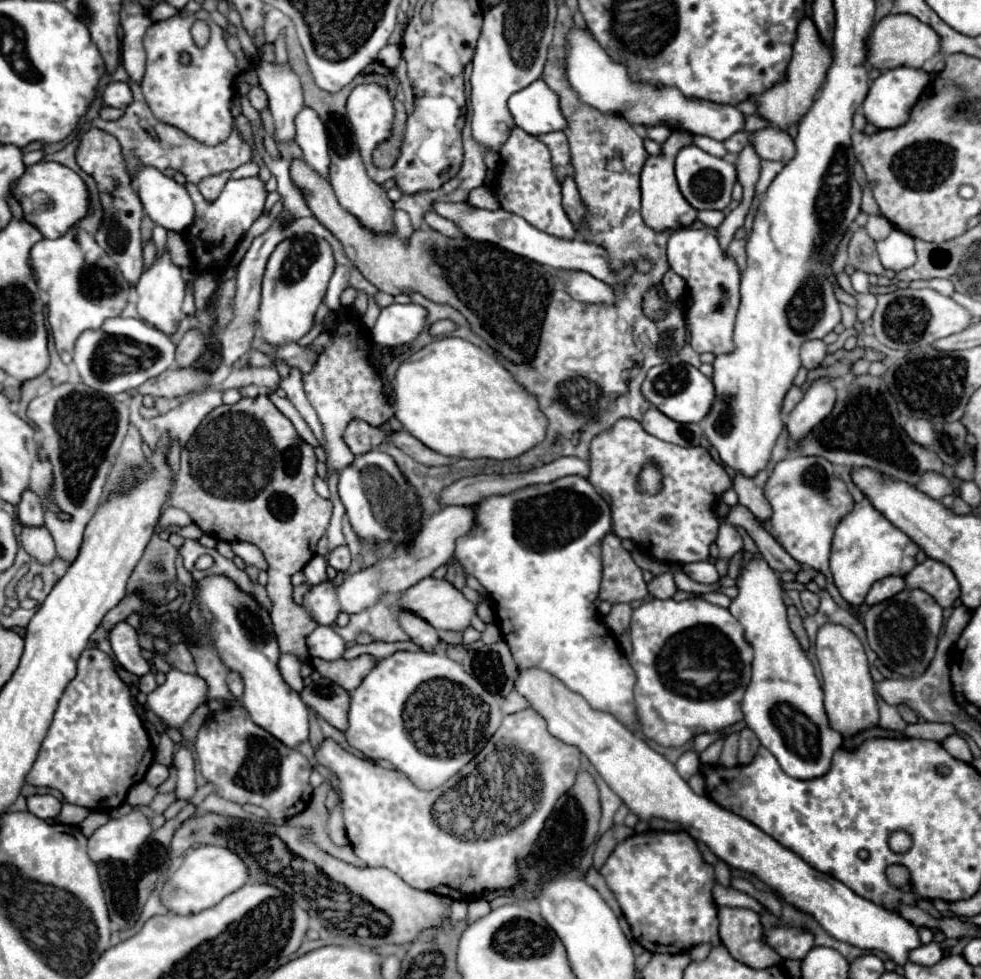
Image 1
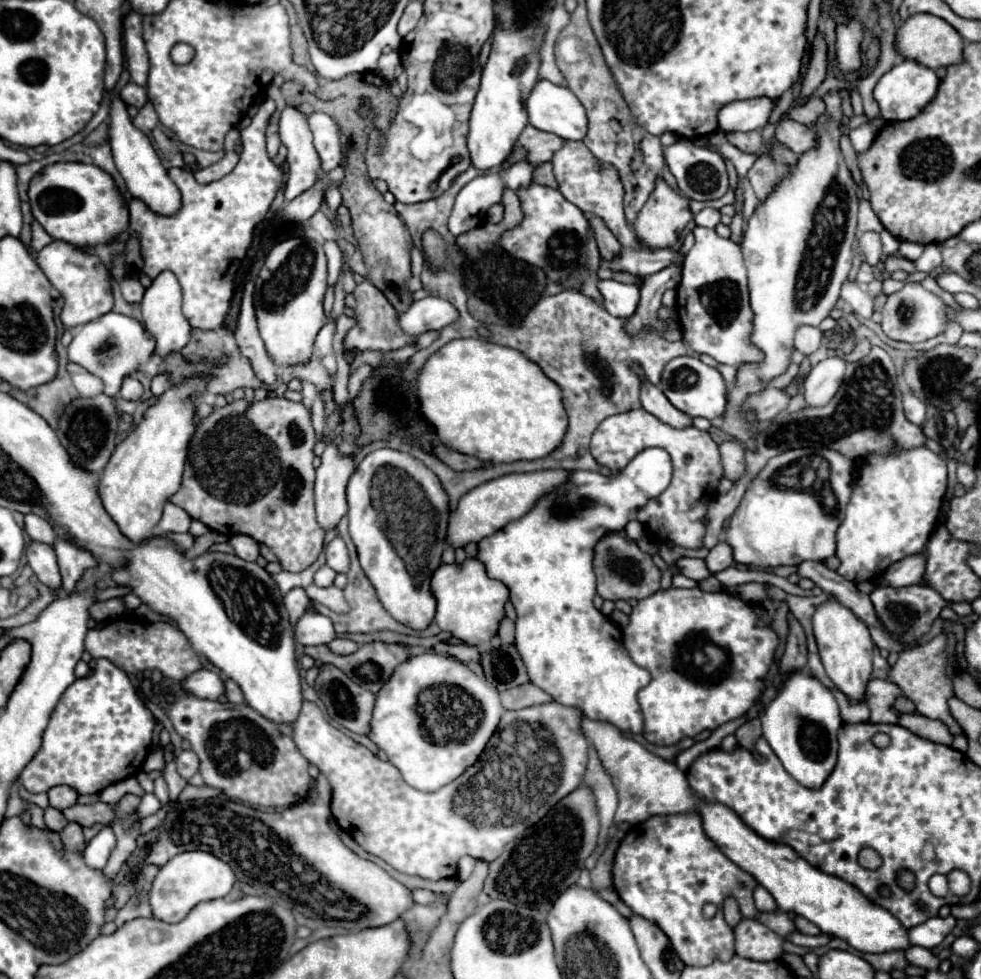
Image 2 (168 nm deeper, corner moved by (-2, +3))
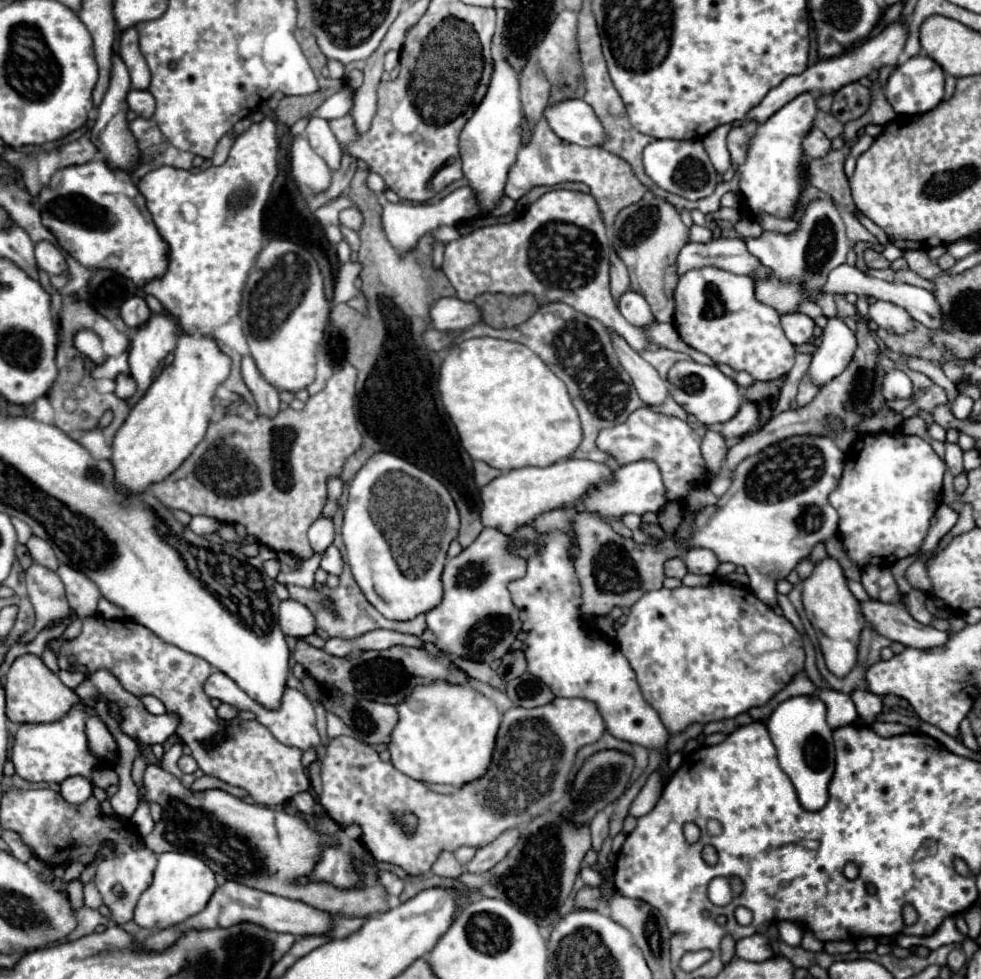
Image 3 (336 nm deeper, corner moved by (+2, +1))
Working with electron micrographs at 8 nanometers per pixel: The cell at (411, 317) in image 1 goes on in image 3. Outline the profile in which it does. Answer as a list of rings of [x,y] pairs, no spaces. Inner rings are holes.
[[[443,297],[429,305],[429,319],[431,329],[457,331],[479,323],[481,315],[473,303],[463,303],[455,297]]]

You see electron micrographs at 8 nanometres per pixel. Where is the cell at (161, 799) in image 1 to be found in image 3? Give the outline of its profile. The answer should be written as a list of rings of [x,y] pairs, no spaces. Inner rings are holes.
[[[95,881],[85,883],[85,905],[91,909],[99,909],[103,905],[103,899],[101,899],[101,893],[97,891]]]

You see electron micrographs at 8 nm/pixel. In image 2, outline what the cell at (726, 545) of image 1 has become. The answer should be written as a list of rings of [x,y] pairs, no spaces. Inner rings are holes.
[[[717,543],[709,555],[705,557],[705,563],[707,563],[707,569],[715,575],[727,567],[731,567],[733,563],[733,555],[731,555],[731,547],[727,543]]]

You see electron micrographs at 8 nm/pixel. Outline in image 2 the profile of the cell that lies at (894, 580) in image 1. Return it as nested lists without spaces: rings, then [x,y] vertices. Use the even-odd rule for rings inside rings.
[[[915,553],[915,557],[905,557],[903,561],[897,561],[883,573],[883,583],[893,587],[905,587],[905,585],[917,585],[923,581],[923,553]]]

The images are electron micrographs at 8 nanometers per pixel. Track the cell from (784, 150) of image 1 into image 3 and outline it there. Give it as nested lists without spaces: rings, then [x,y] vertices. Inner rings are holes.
[[[815,127],[803,139],[803,153],[809,159],[823,157],[823,155],[829,153],[829,149],[831,149],[831,141],[819,129],[815,129]]]

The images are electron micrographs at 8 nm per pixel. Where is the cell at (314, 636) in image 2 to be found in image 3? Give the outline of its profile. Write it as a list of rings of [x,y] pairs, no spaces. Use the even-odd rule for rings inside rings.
[[[281,601],[281,611],[279,611],[279,625],[283,629],[285,635],[295,637],[295,639],[303,639],[307,635],[313,635],[317,629],[317,621],[313,617],[313,613],[297,603],[297,601]]]

